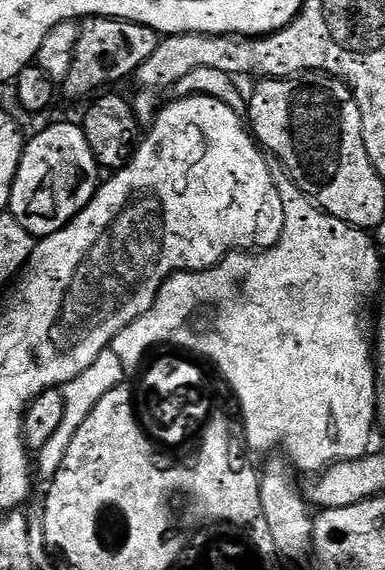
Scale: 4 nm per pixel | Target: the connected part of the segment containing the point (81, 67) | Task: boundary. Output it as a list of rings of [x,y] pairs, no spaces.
[[[89,17],[80,23],[78,49],[74,49],[74,62],[70,65],[70,73],[62,84],[62,91],[72,99],[80,99],[83,95],[95,96],[103,92],[111,83],[120,83],[124,78],[135,76],[136,70],[158,49],[161,36],[137,23],[128,23],[124,19],[105,19]]]

